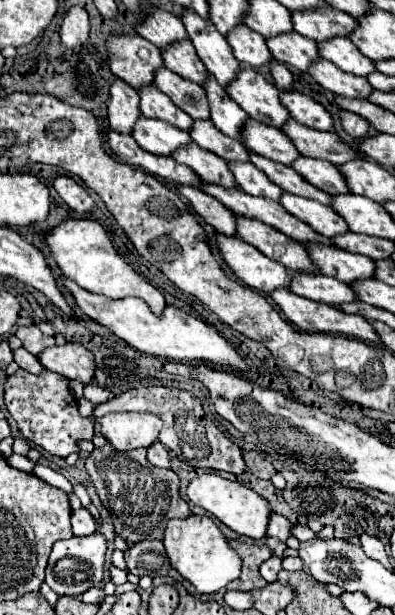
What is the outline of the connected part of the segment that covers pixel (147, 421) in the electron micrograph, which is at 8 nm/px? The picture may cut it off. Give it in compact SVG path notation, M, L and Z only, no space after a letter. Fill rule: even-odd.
M112 412L96 418L102 426L102 436L116 450L134 450L150 446L162 428L162 420L154 414L134 414L134 412Z

